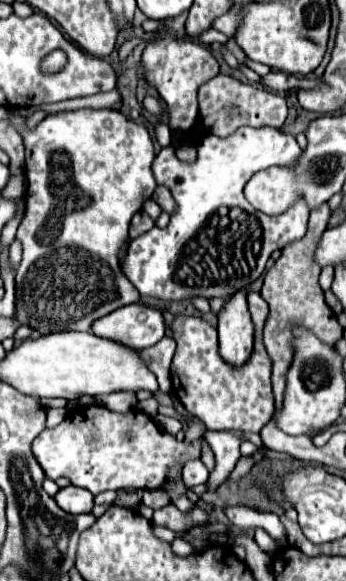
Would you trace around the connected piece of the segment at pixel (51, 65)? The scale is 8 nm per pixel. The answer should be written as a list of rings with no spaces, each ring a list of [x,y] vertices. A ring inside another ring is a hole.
[[[53,51],[43,61],[43,69],[45,71],[59,71],[63,65],[65,65],[65,53],[63,51]]]

